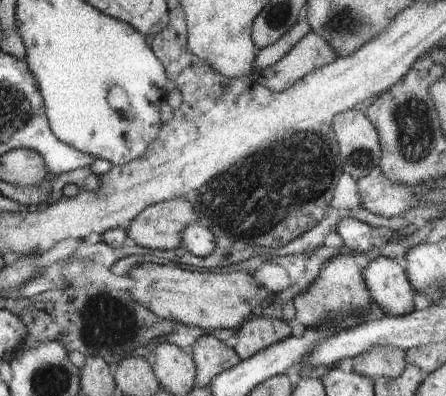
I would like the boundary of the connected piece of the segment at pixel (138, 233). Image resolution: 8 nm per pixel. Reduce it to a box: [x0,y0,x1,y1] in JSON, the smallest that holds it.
[126,197,198,250]

